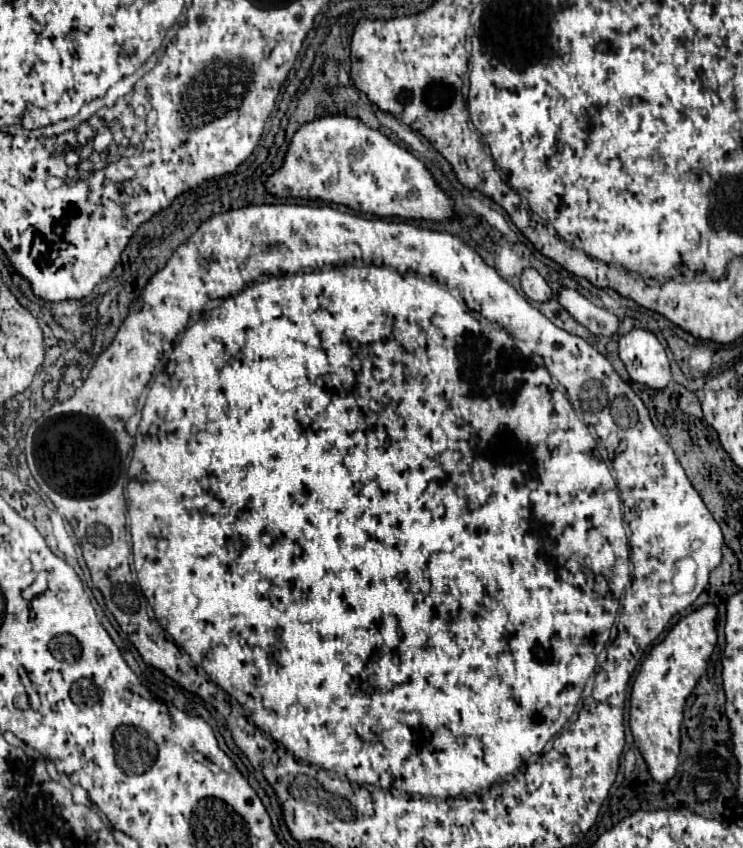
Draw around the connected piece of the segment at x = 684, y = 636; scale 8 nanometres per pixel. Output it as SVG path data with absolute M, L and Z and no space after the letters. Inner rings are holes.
M708 603L686 617L682 617L664 637L660 645L644 659L640 673L632 685L630 697L630 727L652 777L666 783L678 765L680 751L680 723L686 697L692 693L694 685L706 671L708 657L716 645L716 617L718 609Z

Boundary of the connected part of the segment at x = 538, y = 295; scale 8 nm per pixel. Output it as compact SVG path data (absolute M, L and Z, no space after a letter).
M533 268L525 269L521 274L521 288L528 299L546 303L552 299L552 289L546 283L546 279Z

